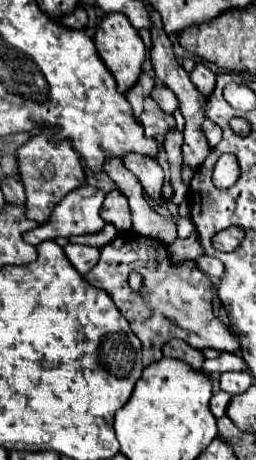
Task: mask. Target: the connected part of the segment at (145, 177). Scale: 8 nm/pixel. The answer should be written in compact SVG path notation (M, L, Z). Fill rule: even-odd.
M130 154L130 158L126 158L124 166L140 180L144 192L160 206L164 200L164 196L162 196L164 172L158 166L158 162L150 162L150 158L142 158L142 154Z

